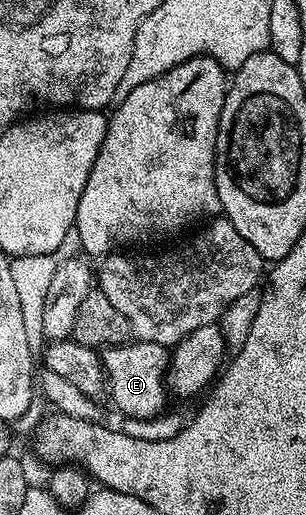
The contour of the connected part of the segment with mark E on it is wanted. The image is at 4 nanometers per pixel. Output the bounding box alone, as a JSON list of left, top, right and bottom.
[102,341,171,419]

